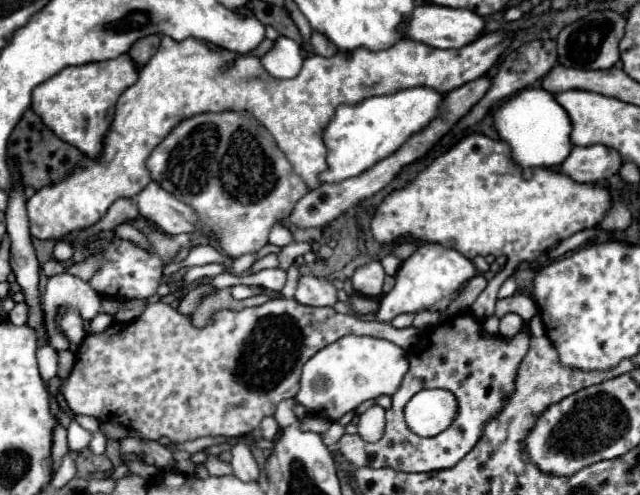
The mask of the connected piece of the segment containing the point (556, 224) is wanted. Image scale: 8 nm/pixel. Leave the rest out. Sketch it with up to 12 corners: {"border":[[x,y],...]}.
{"border":[[469,134],[371,218],[375,240],[507,256],[595,228],[613,192],[531,178]]}

